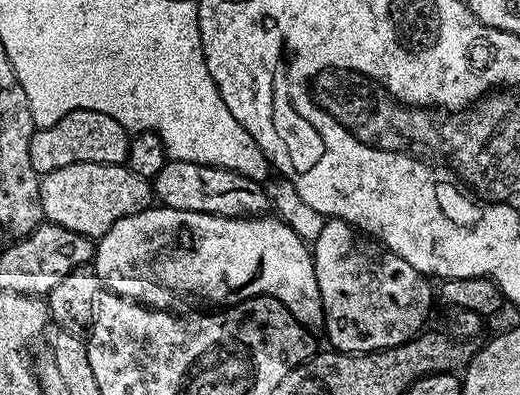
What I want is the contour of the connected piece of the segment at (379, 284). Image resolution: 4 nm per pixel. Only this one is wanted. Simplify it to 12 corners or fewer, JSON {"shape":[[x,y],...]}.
{"shape":[[331,218],[311,242],[334,351],[401,346],[430,279]]}

